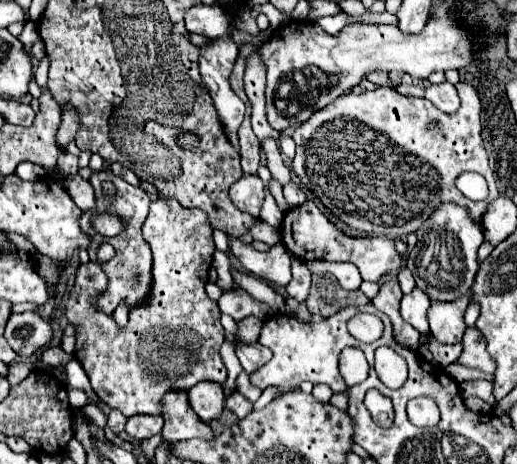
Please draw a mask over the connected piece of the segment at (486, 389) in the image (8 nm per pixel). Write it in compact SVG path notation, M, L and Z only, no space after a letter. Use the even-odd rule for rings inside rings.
M466 381L466 383L460 383L460 393L462 397L470 397L470 395L476 395L476 397L482 397L484 401L488 403L494 403L494 381Z

